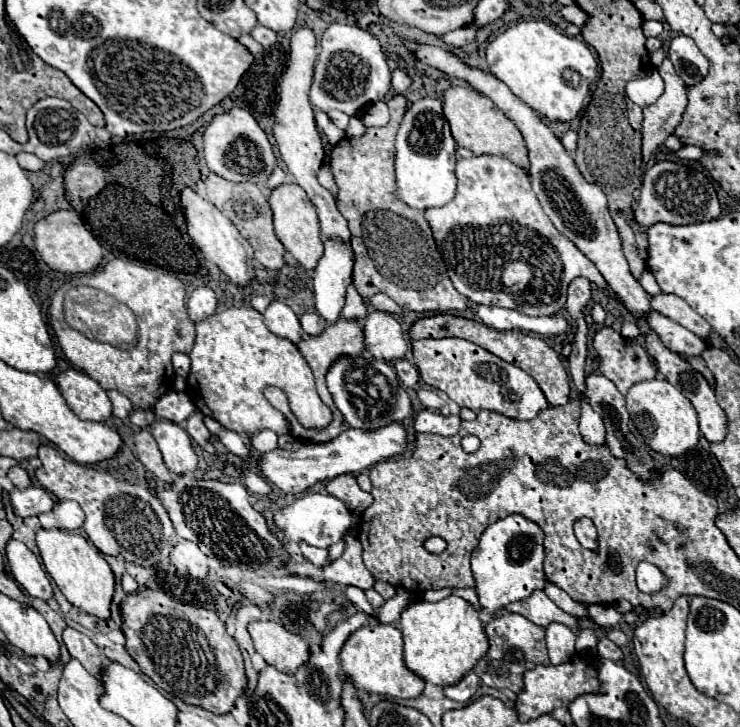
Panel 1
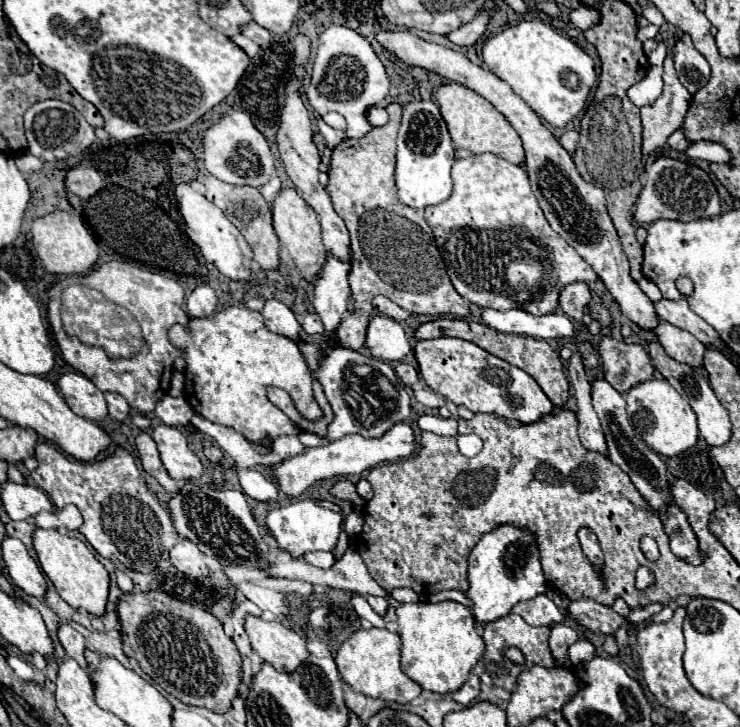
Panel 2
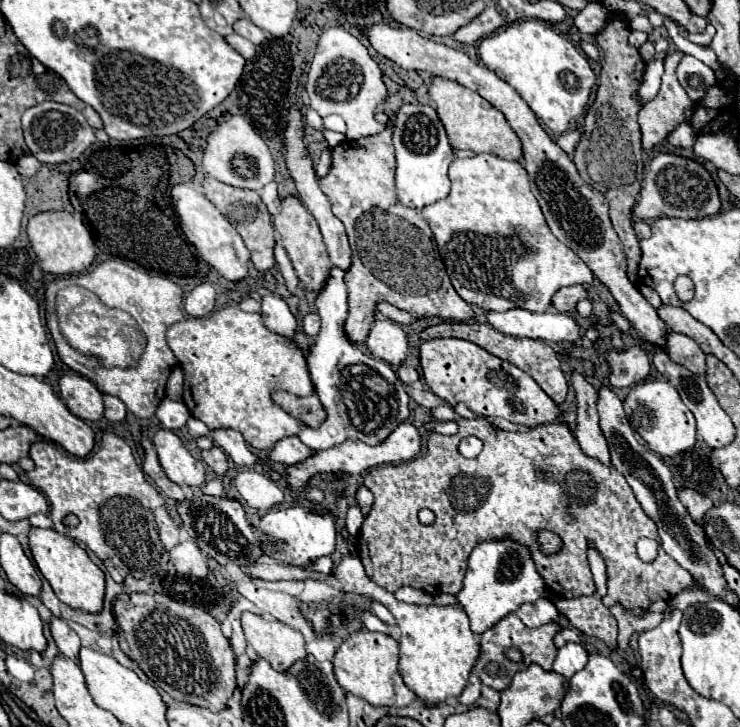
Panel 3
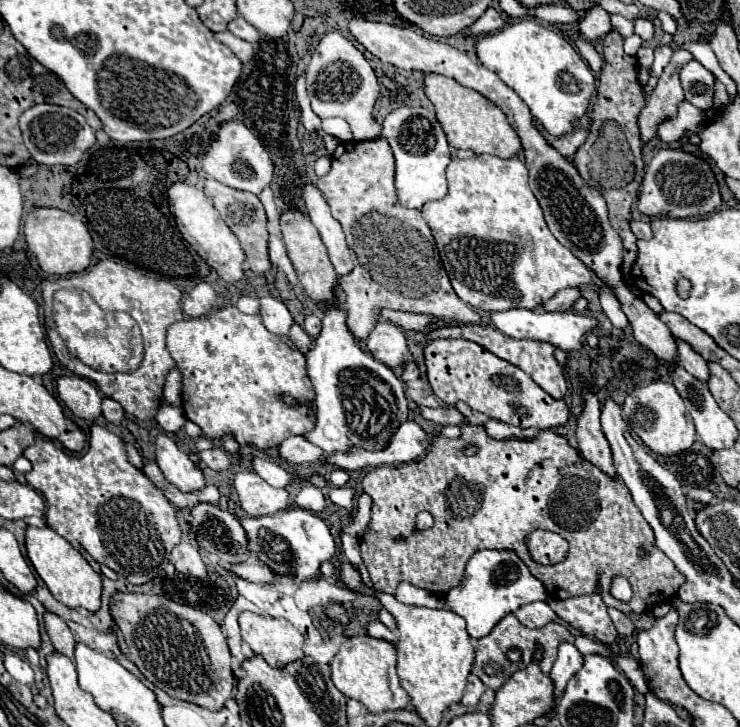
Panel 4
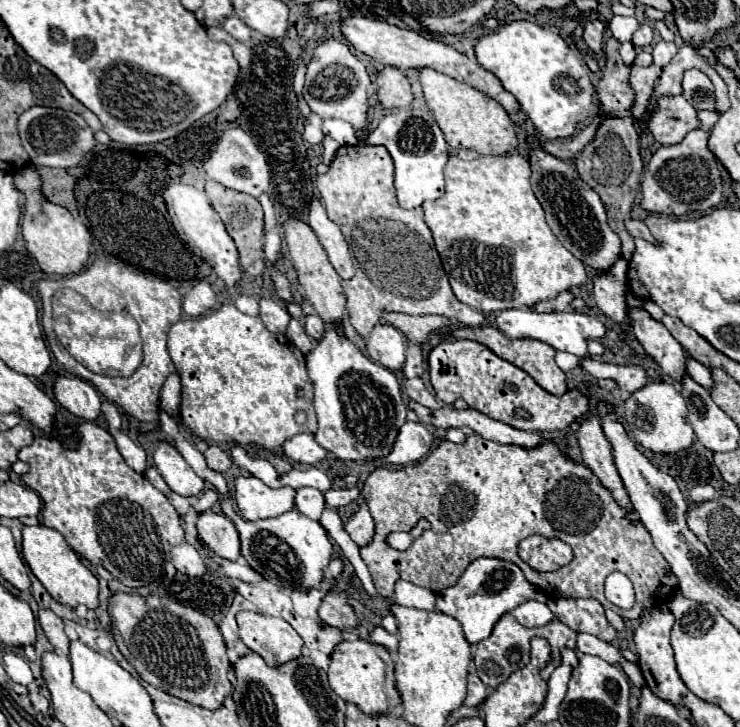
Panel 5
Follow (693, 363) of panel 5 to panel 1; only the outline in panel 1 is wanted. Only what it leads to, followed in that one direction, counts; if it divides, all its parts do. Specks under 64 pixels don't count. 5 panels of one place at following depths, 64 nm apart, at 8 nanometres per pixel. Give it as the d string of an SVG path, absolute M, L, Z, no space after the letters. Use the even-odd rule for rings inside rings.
M656 310L646 312L644 318L646 318L648 326L654 332L658 332L662 342L680 356L698 356L706 348L706 342L700 336L692 334L690 330L676 324L674 320L668 320L668 316L660 316L660 312L656 312Z

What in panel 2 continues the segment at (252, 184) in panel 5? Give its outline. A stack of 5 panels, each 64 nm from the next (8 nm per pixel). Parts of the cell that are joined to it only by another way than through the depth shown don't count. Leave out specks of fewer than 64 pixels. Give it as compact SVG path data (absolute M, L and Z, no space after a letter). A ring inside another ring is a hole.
M232 112L222 116L204 132L204 166L216 178L236 186L264 186L274 174L274 156L262 132L254 126L248 112Z

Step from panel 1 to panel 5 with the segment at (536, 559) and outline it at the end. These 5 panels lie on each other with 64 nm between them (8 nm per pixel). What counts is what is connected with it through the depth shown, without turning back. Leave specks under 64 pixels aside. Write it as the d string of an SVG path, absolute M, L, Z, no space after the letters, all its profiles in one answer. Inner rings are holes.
M482 556L480 560L474 560L472 564L468 564L468 568L464 570L464 574L460 576L456 586L438 594L436 608L440 612L450 614L456 620L460 620L464 634L466 634L466 640L470 644L476 644L476 642L488 638L494 624L504 614L508 614L516 606L524 604L524 600L546 602L546 596L540 592L540 588L530 584L524 578L524 572L516 564L512 564L510 560L496 560L496 558Z

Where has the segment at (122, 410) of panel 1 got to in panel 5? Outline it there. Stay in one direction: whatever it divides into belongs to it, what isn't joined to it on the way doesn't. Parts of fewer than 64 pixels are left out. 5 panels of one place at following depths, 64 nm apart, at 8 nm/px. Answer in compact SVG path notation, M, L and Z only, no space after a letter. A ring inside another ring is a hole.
M102 402L102 412L104 412L104 416L106 416L106 420L108 420L108 424L110 424L110 432L116 436L118 432L120 432L120 424L122 424L122 416L120 416L120 412L118 412L118 408L112 404L112 402Z

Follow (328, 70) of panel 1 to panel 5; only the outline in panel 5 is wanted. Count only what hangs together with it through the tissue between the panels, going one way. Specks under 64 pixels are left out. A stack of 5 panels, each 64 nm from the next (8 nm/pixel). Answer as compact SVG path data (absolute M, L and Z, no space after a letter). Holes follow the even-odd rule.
M330 38L316 46L312 60L308 62L308 72L306 72L306 84L304 84L304 98L312 112L316 112L320 118L342 118L350 122L356 130L358 140L366 140L368 132L364 132L368 124L368 88L372 86L370 74L364 66L362 60L358 60L352 50L336 40Z

